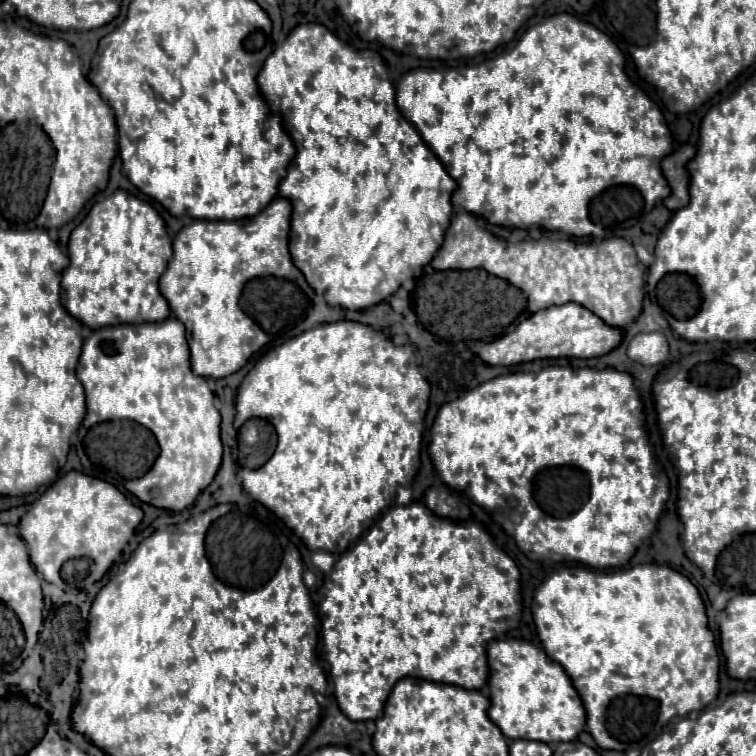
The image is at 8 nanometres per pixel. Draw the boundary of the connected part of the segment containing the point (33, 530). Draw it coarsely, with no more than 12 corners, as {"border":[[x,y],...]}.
{"border":[[67,472],[21,518],[37,574],[101,580],[141,518],[109,482]]}

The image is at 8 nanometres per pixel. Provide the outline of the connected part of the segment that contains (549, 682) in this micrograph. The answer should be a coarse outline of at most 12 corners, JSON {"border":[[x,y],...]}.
{"border":[[531,642],[487,646],[489,718],[509,740],[571,742],[585,710]]}

